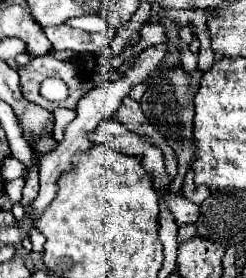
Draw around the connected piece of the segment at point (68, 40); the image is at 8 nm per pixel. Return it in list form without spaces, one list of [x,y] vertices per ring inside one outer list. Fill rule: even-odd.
[[[67,25],[43,27],[47,39],[53,45],[53,51],[77,51],[77,53],[93,53],[99,57],[111,57],[109,39],[103,33],[85,33],[81,29],[71,29]]]

